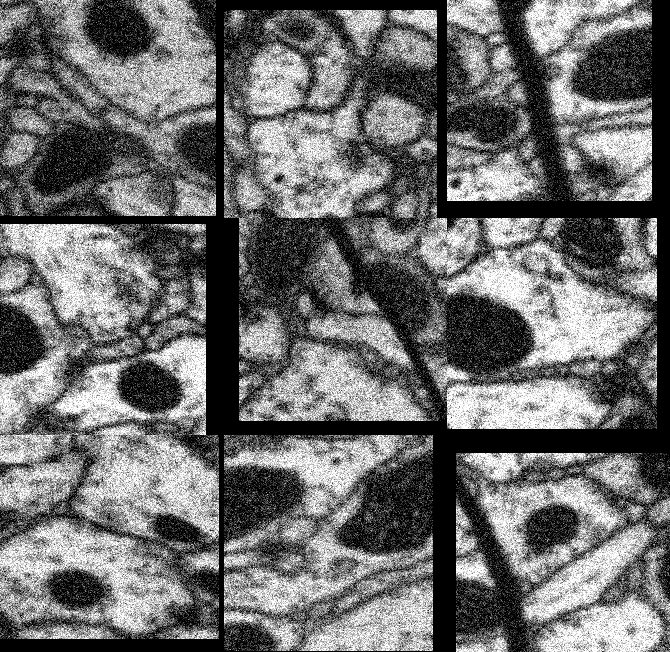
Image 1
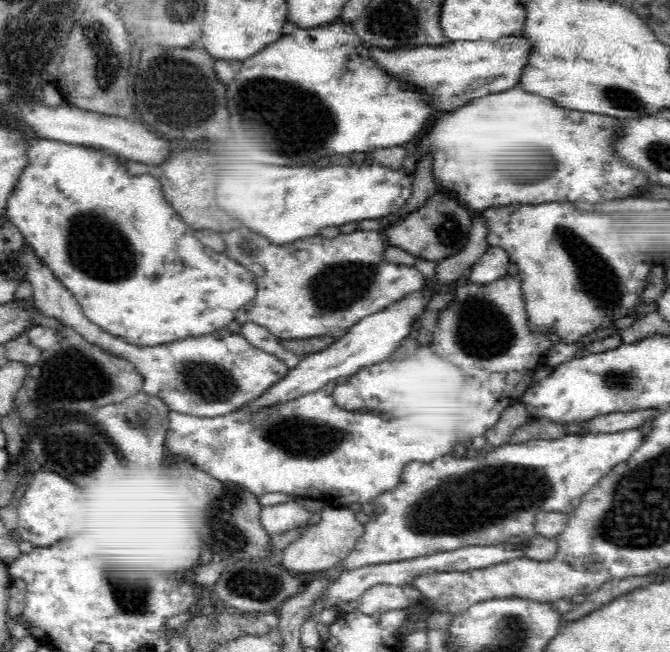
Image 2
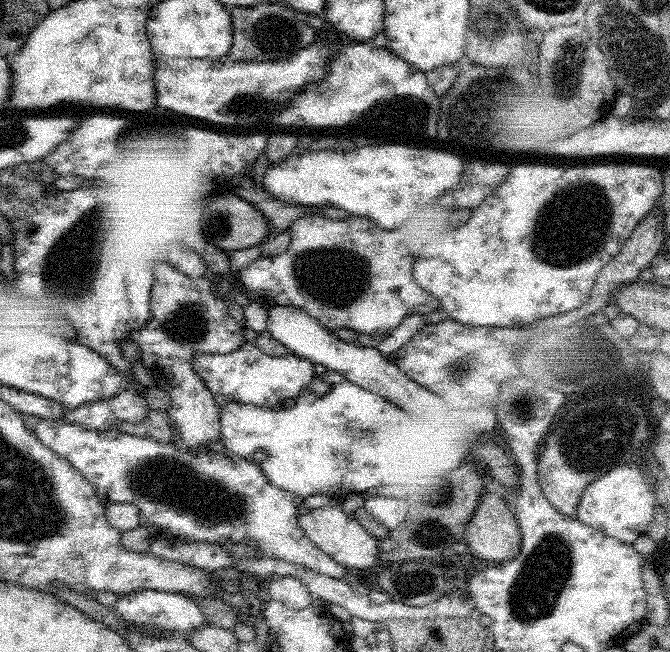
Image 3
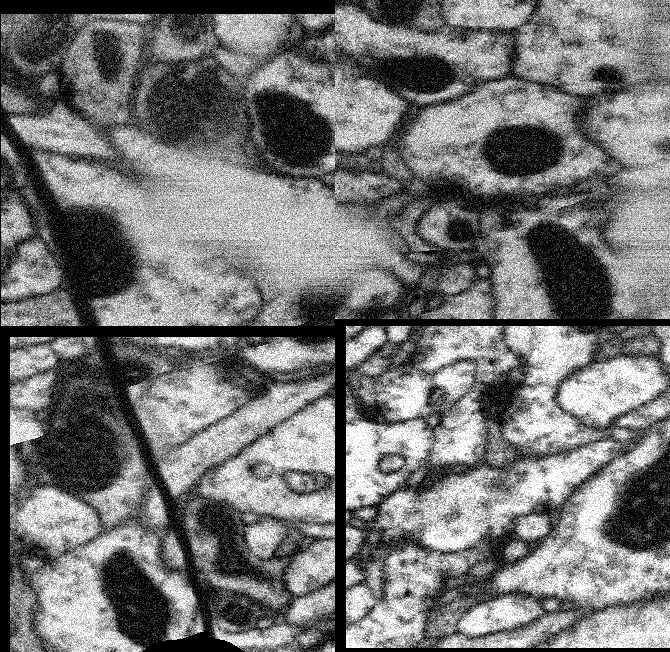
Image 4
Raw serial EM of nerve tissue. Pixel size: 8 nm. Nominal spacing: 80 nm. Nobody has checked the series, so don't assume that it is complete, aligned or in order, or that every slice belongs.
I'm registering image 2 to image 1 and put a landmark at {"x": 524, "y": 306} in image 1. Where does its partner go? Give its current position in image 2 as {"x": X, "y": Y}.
{"x": 329, "y": 88}

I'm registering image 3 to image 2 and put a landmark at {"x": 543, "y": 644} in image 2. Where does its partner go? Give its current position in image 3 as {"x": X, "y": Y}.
{"x": 126, "y": 640}

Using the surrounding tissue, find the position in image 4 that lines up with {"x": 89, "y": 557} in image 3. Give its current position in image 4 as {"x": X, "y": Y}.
{"x": 568, "y": 567}

